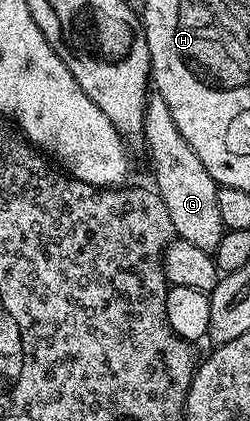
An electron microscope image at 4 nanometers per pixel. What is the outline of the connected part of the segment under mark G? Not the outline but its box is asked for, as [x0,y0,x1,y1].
[143,92,225,252]

